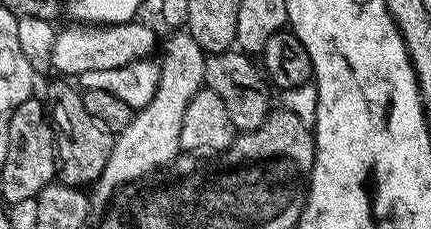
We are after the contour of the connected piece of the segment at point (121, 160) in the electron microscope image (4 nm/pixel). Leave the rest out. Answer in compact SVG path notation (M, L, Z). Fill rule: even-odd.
M186 30L171 34L163 52L164 56L159 60L161 82L157 86L157 94L153 94L153 102L138 109L132 115L129 126L125 126L115 136L109 162L105 162L105 170L99 175L90 193L92 209L106 209L112 196L123 185L142 181L152 172L166 168L180 155L181 120L185 118L185 108L189 106L193 94L197 94L200 88L204 87L207 56Z

